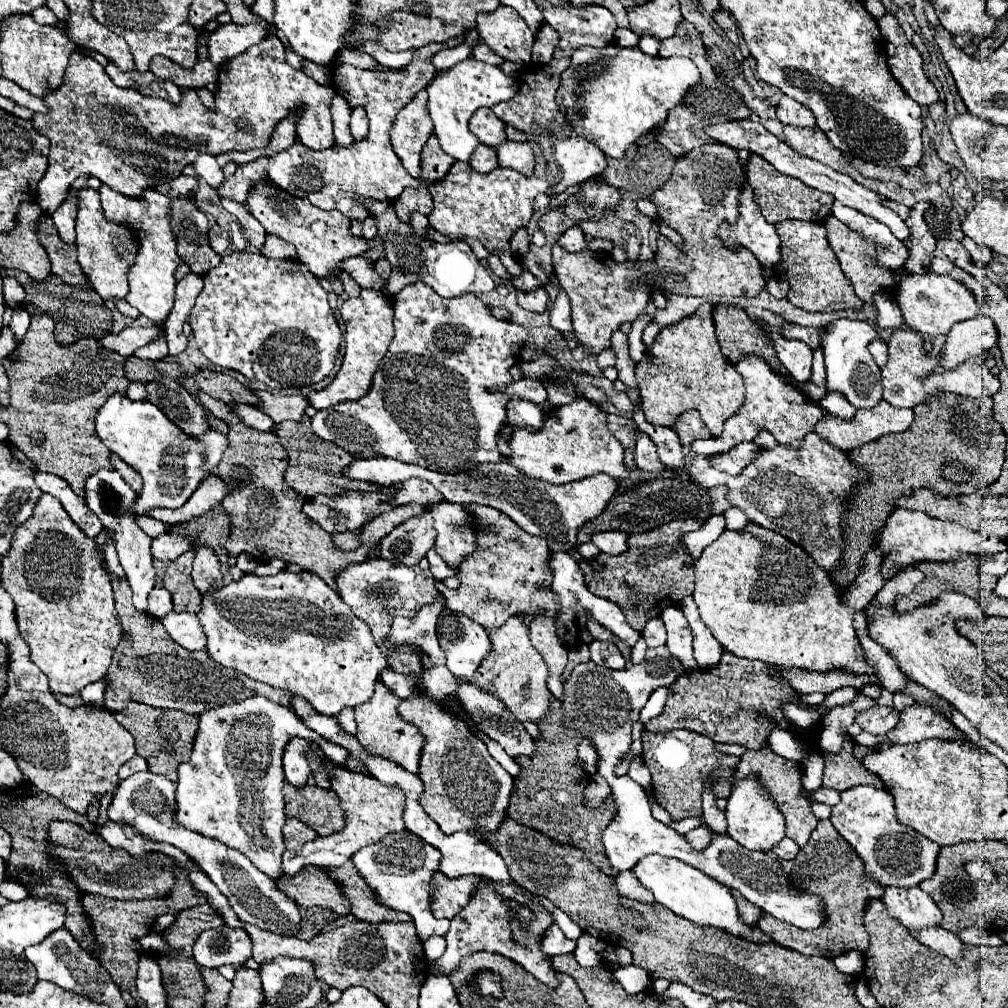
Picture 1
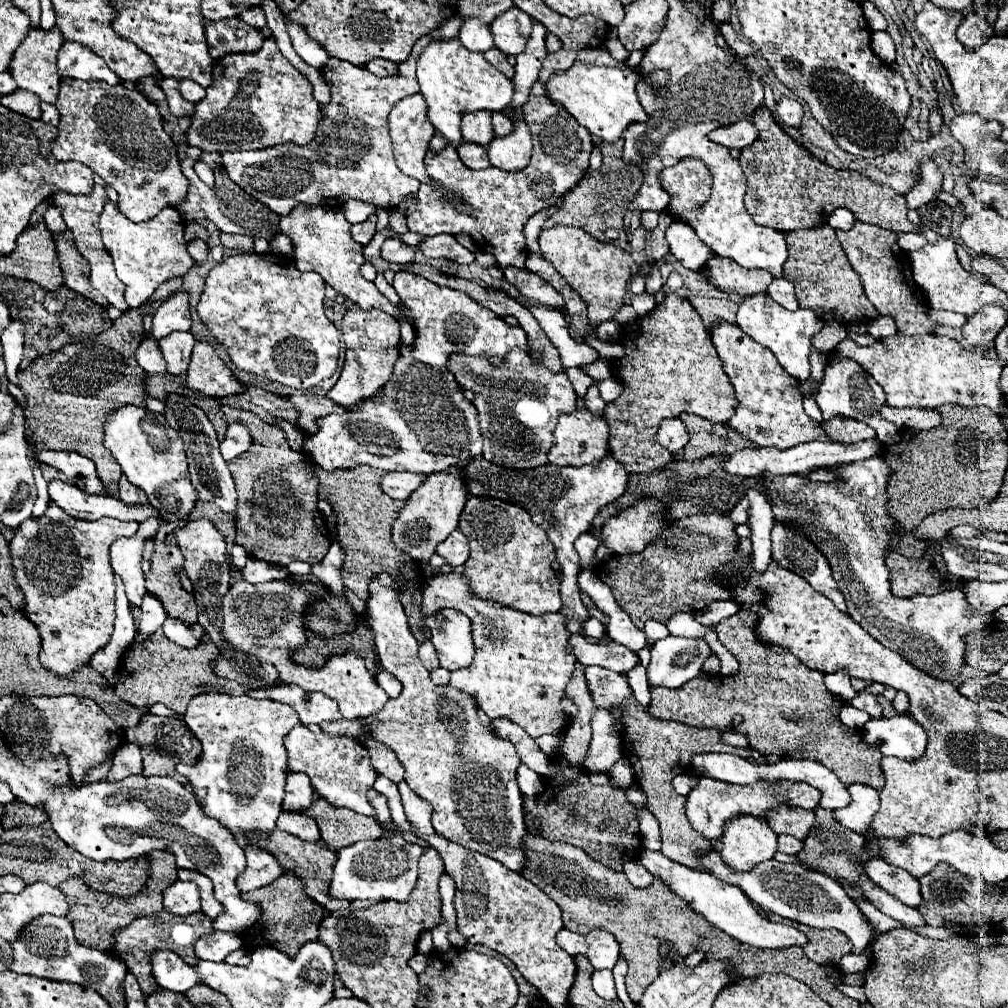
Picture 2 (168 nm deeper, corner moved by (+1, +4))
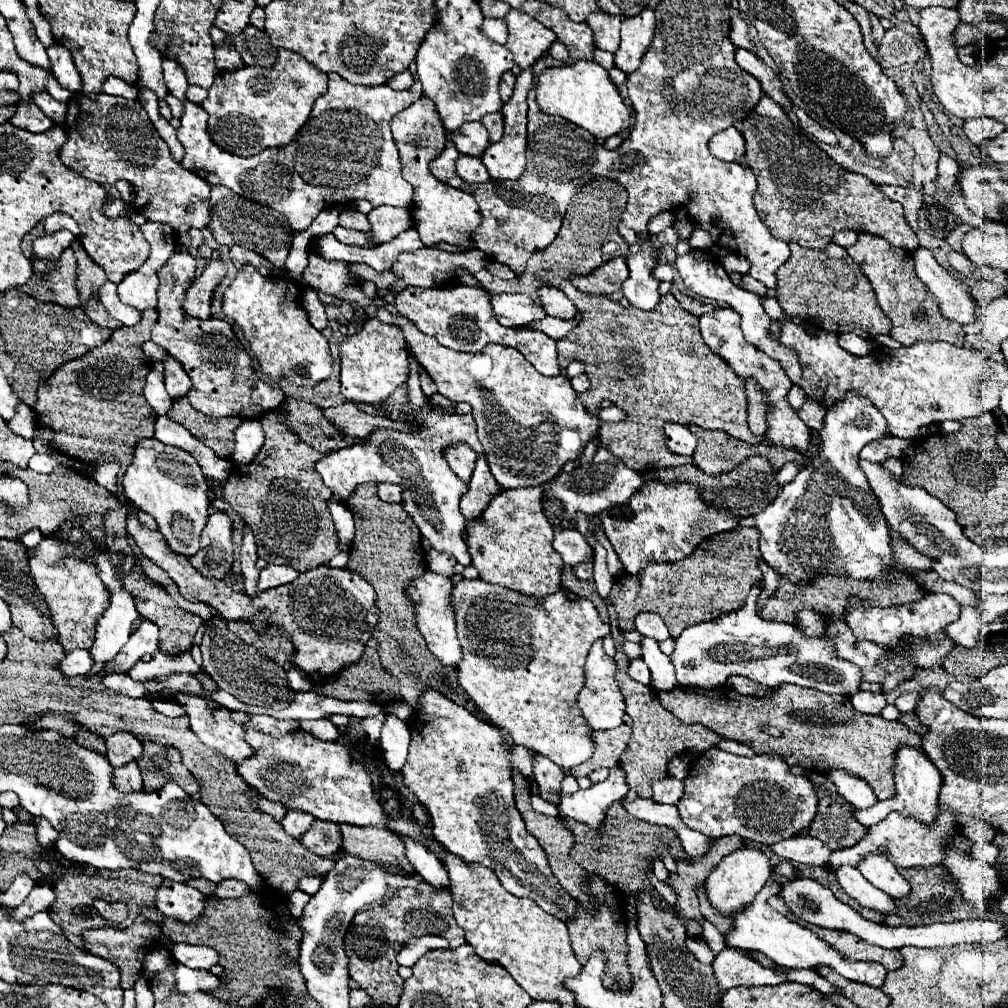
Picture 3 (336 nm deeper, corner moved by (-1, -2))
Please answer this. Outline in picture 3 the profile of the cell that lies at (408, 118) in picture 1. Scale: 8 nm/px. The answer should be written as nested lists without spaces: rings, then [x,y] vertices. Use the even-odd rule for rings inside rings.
[[[421,97],[419,101],[415,101],[413,105],[409,105],[403,111],[399,111],[391,119],[391,133],[393,133],[395,145],[399,149],[403,177],[415,189],[415,197],[413,197],[415,201],[413,201],[411,215],[413,215],[413,225],[415,225],[423,245],[433,247],[435,243],[445,241],[449,245],[461,247],[465,241],[471,239],[473,229],[481,221],[481,213],[479,213],[479,207],[477,207],[477,201],[473,199],[473,195],[463,193],[461,189],[449,187],[449,185],[437,181],[429,173],[429,161],[445,149],[445,141],[447,141],[447,133],[445,133],[445,127],[441,125],[441,119],[437,117],[435,105],[427,97]]]

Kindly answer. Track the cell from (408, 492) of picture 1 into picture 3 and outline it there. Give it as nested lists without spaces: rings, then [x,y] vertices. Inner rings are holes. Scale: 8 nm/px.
[[[379,483],[377,493],[379,493],[379,497],[385,503],[403,503],[403,489],[401,489],[401,485],[395,485],[395,483]]]

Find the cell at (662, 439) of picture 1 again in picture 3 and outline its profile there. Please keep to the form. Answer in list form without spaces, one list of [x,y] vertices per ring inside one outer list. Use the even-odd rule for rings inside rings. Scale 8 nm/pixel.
[[[671,421],[665,423],[665,443],[677,455],[693,455],[697,447],[697,439],[689,431],[689,427]]]

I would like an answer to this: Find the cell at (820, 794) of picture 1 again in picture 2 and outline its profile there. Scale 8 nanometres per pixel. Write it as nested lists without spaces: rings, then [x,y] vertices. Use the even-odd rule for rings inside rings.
[[[701,775],[697,781],[697,787],[693,787],[691,793],[687,795],[685,813],[687,813],[689,823],[699,833],[715,841],[723,835],[725,823],[731,821],[731,817],[755,815],[759,819],[767,819],[767,811],[773,811],[785,805],[801,807],[801,809],[815,809],[819,805],[819,799],[821,799],[821,793],[809,783],[791,783],[785,779],[777,779],[777,781],[755,781],[751,785],[735,785],[735,783],[713,779],[709,775]]]

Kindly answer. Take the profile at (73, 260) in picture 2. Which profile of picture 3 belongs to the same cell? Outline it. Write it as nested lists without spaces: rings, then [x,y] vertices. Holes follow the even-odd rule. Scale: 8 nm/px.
[[[75,239],[71,243],[71,249],[75,251],[75,259],[77,259],[77,291],[79,291],[81,307],[85,309],[89,319],[95,321],[97,325],[109,327],[109,329],[121,327],[121,323],[117,319],[109,317],[109,313],[105,311],[105,307],[99,301],[99,293],[97,291],[107,281],[105,271],[93,259],[89,259],[87,251],[81,249],[81,241],[79,239]]]

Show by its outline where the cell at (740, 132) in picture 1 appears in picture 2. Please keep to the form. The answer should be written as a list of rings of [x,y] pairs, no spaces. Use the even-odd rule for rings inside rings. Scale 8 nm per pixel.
[[[741,119],[741,121],[733,123],[733,125],[719,127],[719,129],[711,131],[707,137],[709,137],[711,141],[727,147],[727,149],[739,149],[739,151],[741,151],[743,147],[751,145],[751,143],[759,137],[759,133],[757,133],[757,129],[753,127],[751,121]]]

